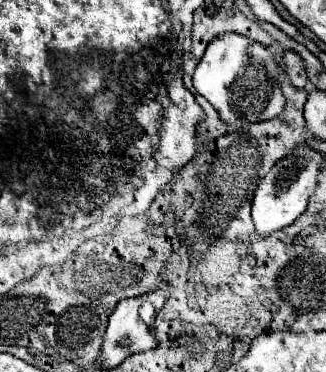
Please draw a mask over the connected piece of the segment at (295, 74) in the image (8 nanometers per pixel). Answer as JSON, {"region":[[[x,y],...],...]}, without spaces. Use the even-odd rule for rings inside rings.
{"region":[[[285,51],[283,61],[285,61],[285,71],[287,71],[289,79],[293,81],[293,85],[295,87],[305,87],[305,83],[307,83],[305,61],[295,51]]]}

